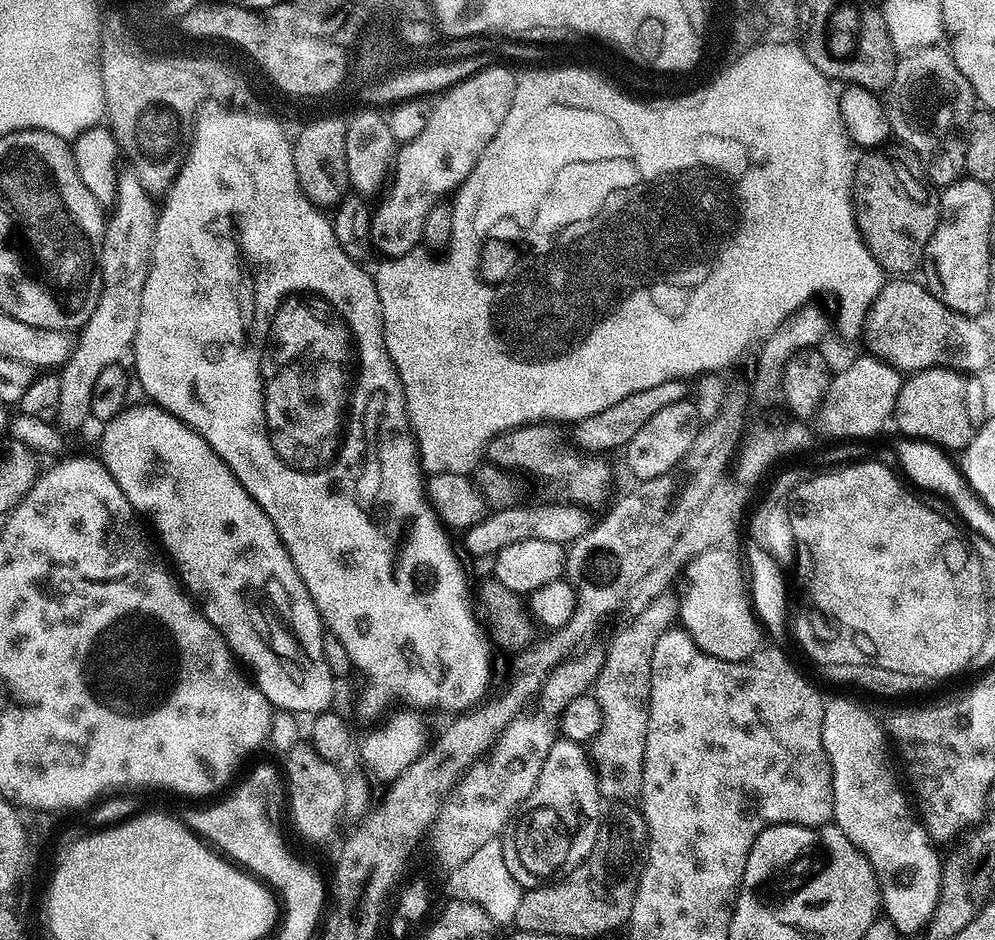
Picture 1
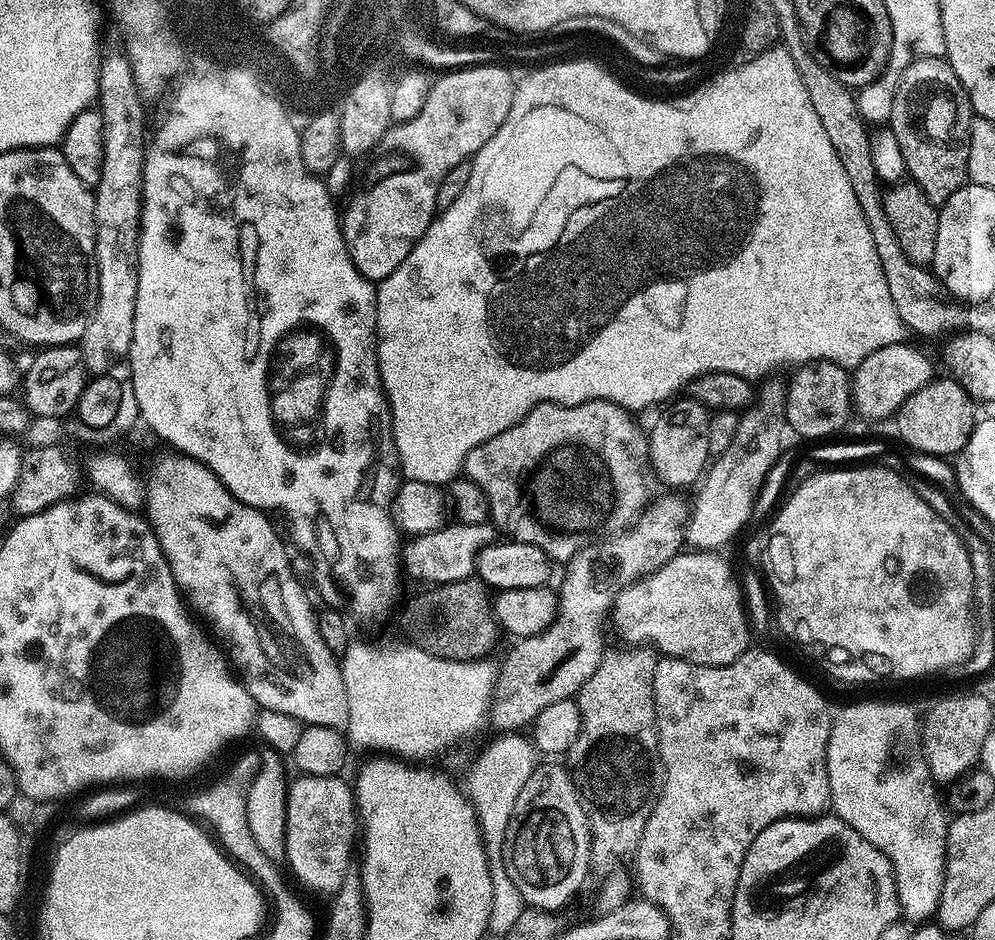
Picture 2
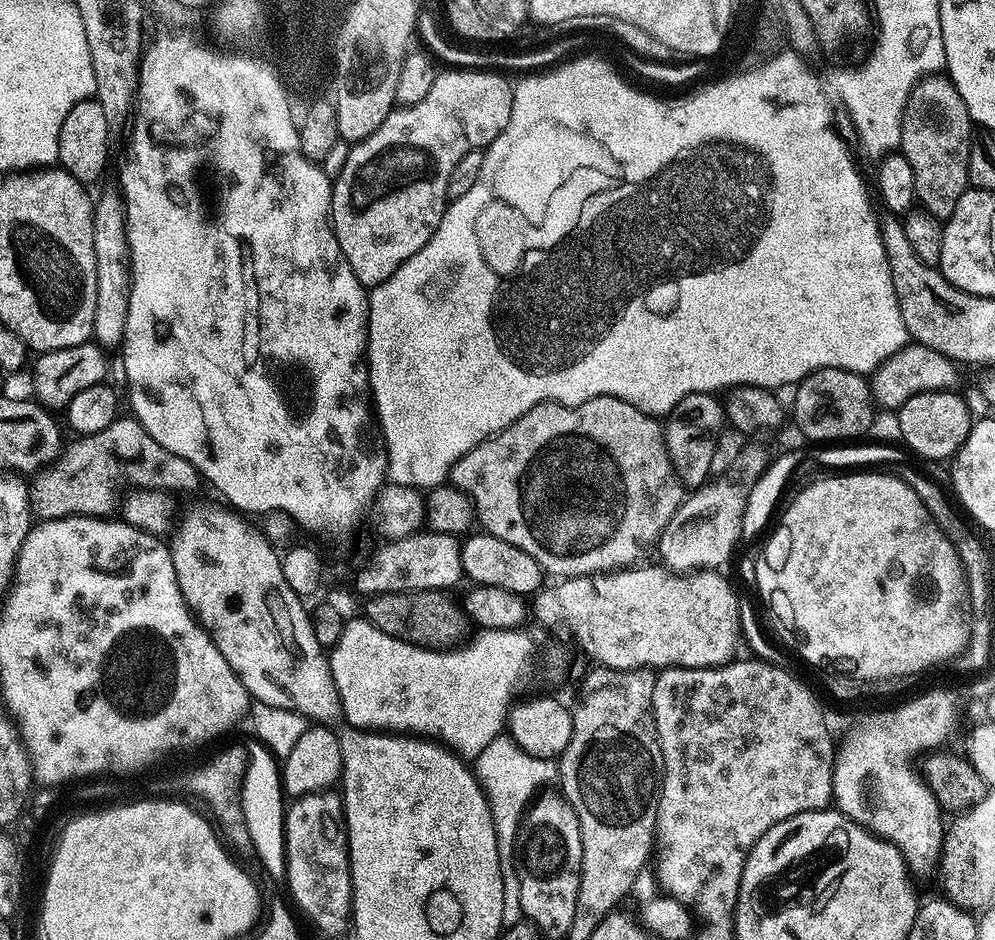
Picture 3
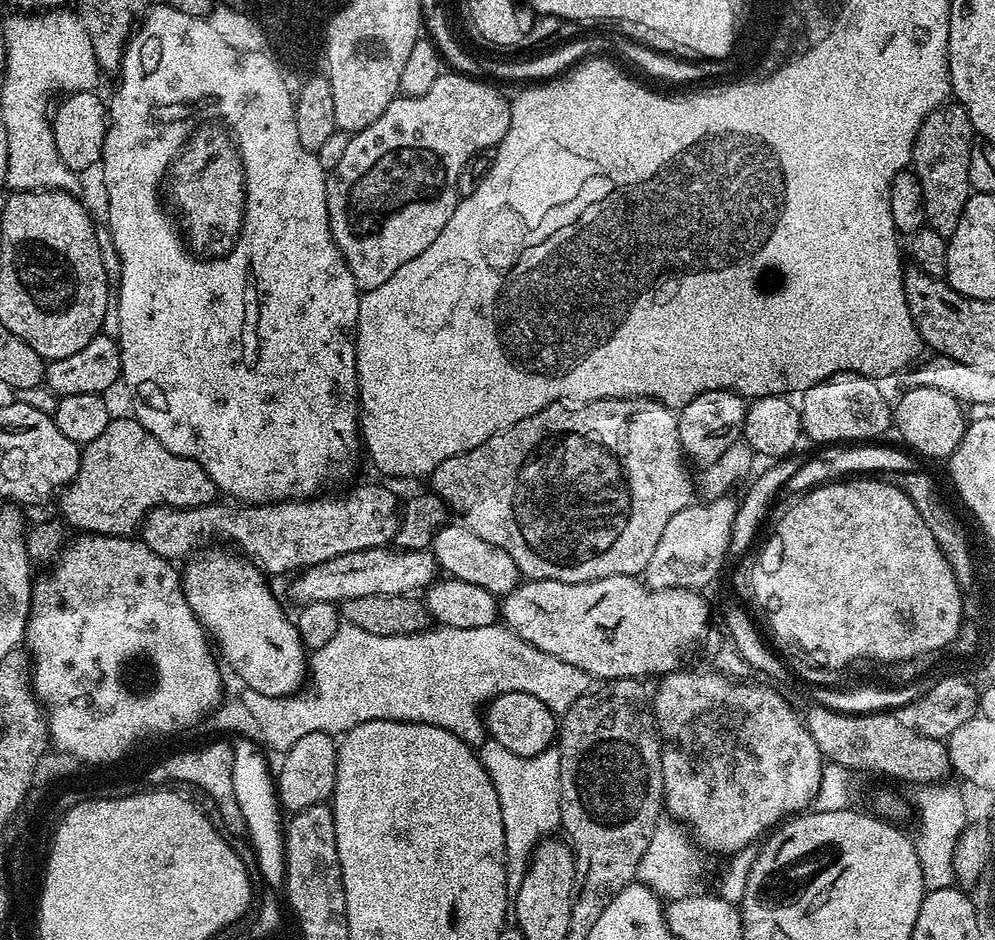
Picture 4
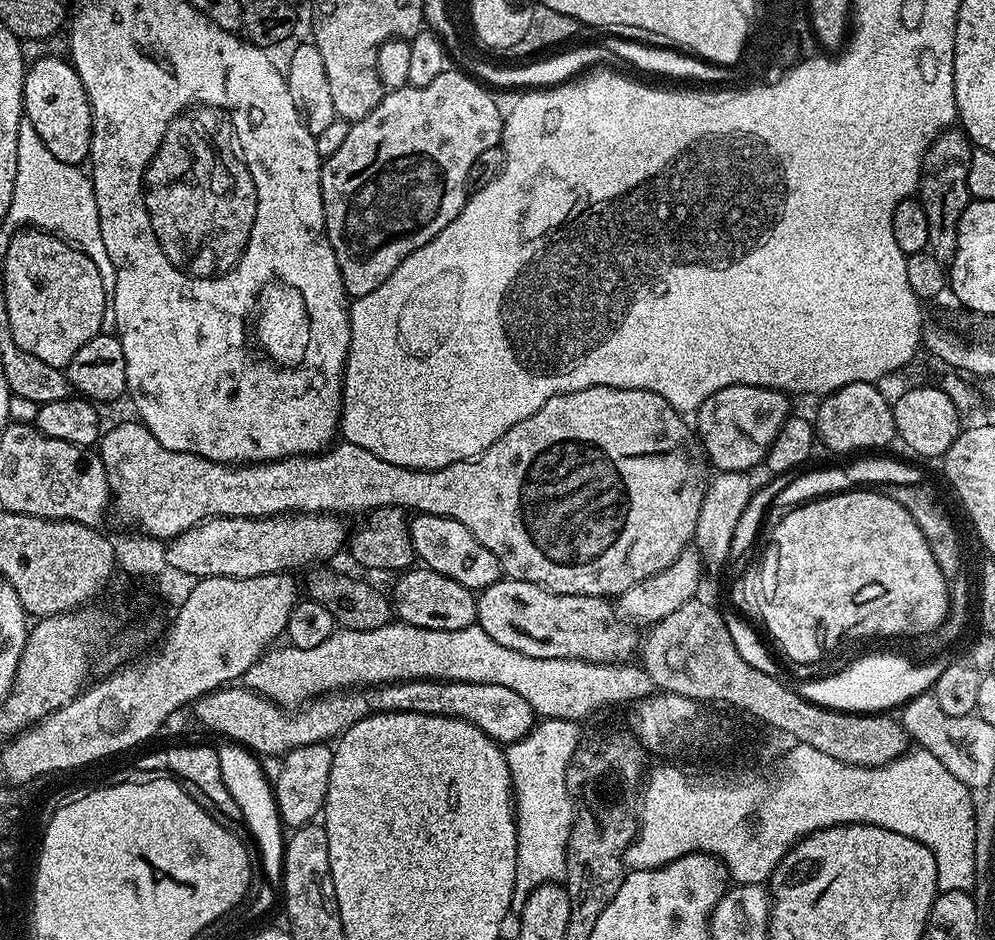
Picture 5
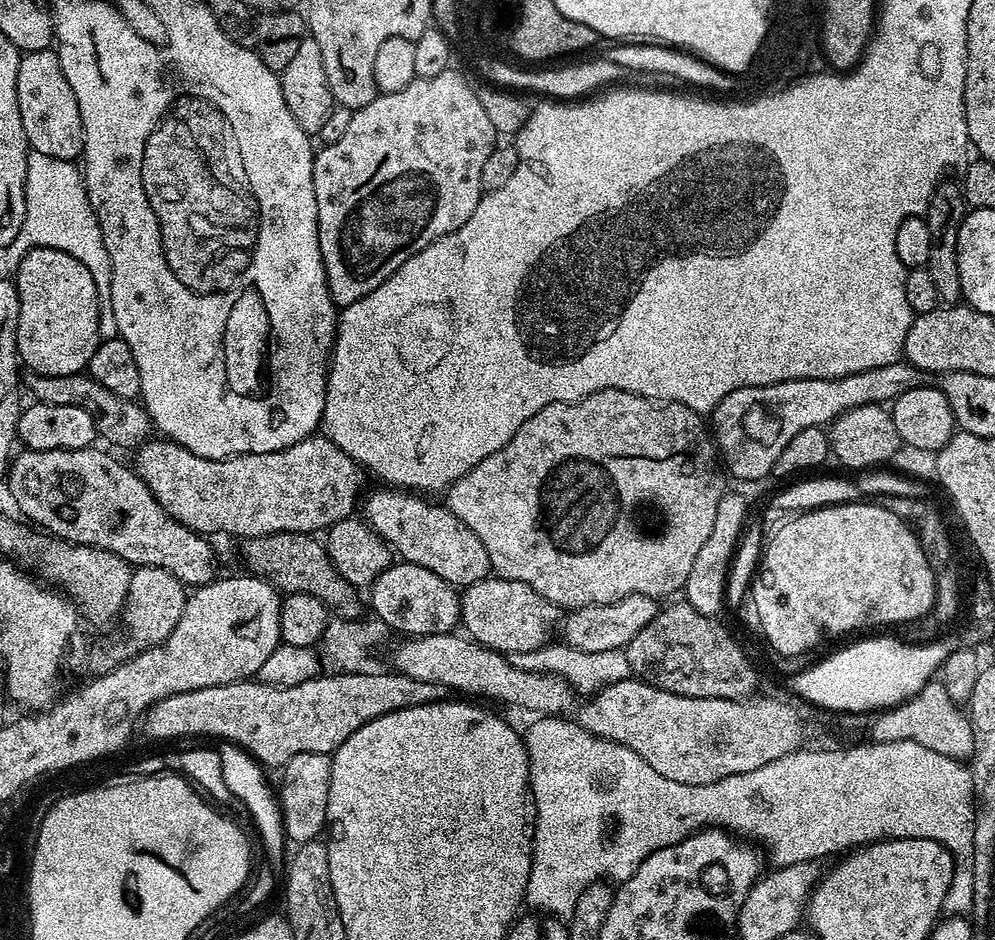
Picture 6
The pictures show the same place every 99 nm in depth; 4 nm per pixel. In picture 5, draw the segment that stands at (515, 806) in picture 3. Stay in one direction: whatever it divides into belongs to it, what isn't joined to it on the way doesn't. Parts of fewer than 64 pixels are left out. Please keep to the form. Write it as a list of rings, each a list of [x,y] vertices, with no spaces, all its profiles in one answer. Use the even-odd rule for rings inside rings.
[[[541,719],[530,730],[530,734],[504,748],[504,757],[510,766],[518,834],[513,909],[523,908],[526,898],[538,886],[565,879],[568,870],[568,843],[576,818],[572,795],[566,786],[566,772],[577,748],[582,744],[580,728],[581,725],[574,720]]]

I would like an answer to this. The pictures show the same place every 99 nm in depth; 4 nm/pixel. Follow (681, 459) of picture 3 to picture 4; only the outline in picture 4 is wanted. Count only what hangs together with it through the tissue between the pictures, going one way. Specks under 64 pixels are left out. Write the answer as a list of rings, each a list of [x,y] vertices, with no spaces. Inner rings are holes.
[[[727,388],[703,392],[686,402],[686,406],[679,409],[676,417],[678,442],[685,457],[701,469],[718,462],[718,458],[722,458],[722,454],[741,439],[747,413],[748,404],[745,397],[739,392],[730,392]]]

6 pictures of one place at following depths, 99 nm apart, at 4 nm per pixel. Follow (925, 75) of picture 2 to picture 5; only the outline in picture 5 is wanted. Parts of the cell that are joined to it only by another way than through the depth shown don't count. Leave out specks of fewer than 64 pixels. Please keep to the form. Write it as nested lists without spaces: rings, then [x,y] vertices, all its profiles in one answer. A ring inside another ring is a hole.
[[[953,126],[941,132],[926,150],[924,167],[920,174],[918,199],[926,210],[926,226],[930,226],[930,238],[927,251],[932,253],[938,262],[951,265],[958,246],[958,222],[962,218],[962,210],[966,210],[969,202],[966,174],[970,174],[970,158],[974,145],[959,127]]]

